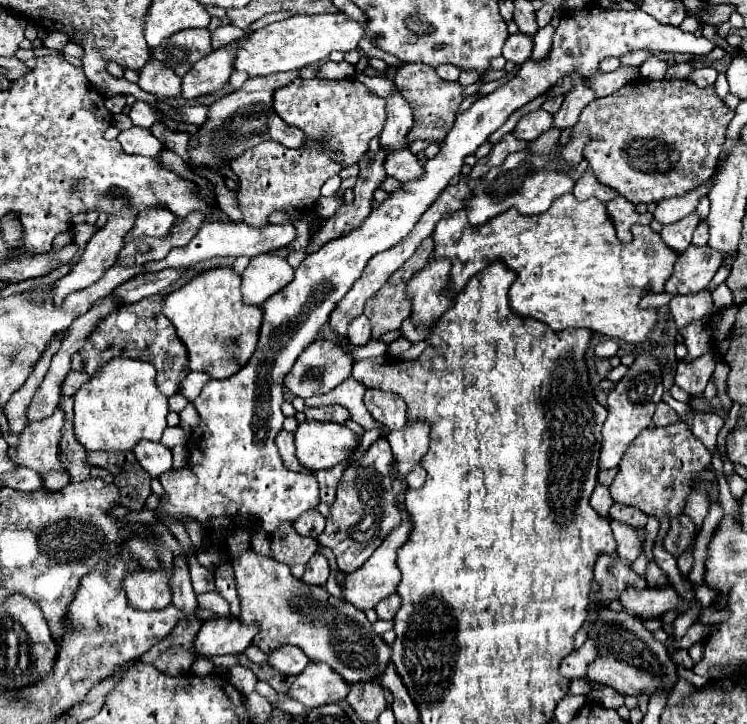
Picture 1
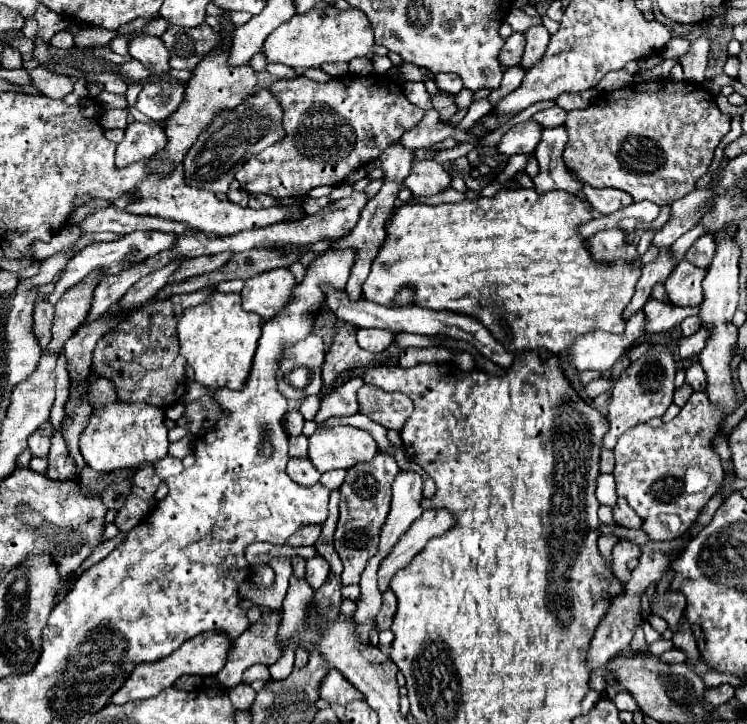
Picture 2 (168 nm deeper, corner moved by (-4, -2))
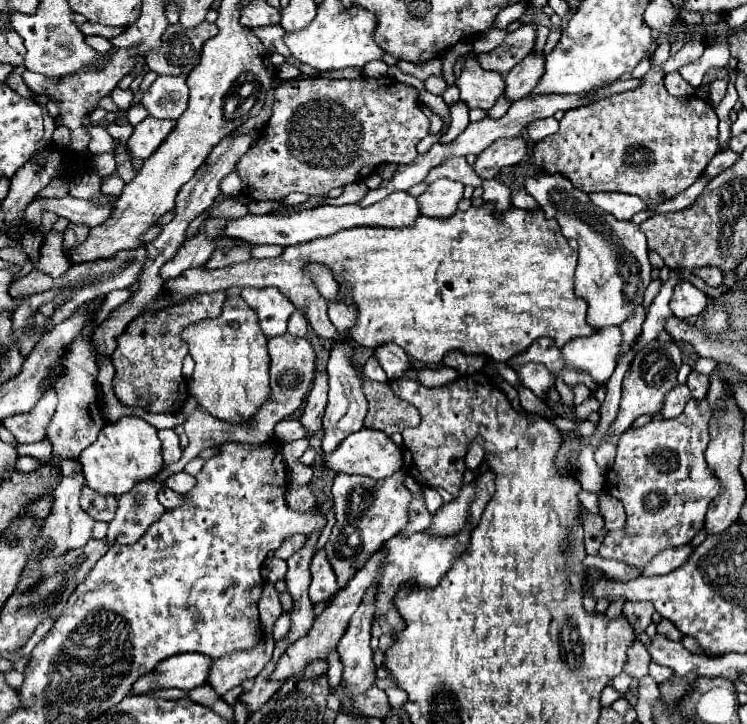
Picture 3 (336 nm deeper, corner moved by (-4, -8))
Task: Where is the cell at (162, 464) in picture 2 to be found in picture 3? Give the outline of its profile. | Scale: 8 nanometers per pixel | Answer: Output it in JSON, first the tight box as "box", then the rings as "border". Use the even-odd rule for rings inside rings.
{"box":[164,471,196,493],"border":[[[180,471],[180,473],[170,475],[170,477],[166,479],[166,483],[164,483],[164,485],[166,485],[166,487],[170,487],[170,489],[174,489],[176,493],[188,493],[188,491],[196,485],[196,479],[194,479],[192,475],[188,475],[188,473]]]}

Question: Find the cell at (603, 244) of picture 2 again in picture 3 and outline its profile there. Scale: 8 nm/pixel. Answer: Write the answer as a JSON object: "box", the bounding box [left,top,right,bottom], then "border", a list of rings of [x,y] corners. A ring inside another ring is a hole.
{"box":[526,173,652,329],"border":[[[536,173],[526,181],[526,191],[536,197],[536,201],[548,201],[556,207],[556,221],[562,233],[576,239],[580,245],[580,257],[576,267],[576,295],[588,303],[588,323],[594,329],[604,329],[610,325],[620,325],[634,313],[644,301],[644,291],[650,283],[652,265],[648,261],[646,237],[632,221],[620,221],[610,213],[602,213],[590,197],[576,189],[560,173],[546,175]]]}

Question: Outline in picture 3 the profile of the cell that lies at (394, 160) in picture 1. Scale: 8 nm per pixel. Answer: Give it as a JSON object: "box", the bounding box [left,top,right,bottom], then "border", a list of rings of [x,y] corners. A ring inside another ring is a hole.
{"box":[418,179,464,217],"border":[[[436,179],[434,183],[428,185],[426,193],[418,197],[422,215],[428,217],[452,217],[458,209],[458,203],[462,199],[464,185],[452,179]]]}

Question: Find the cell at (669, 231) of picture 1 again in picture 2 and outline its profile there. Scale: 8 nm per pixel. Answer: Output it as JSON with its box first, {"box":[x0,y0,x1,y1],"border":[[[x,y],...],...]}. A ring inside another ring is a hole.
{"box":[624,247,676,319],"border":[[[662,247],[660,253],[658,253],[658,257],[656,257],[652,263],[648,263],[648,265],[642,267],[642,277],[640,277],[640,281],[638,281],[638,285],[636,285],[636,293],[634,293],[630,305],[628,305],[626,311],[624,311],[624,317],[626,317],[626,319],[628,319],[632,313],[636,313],[638,309],[644,307],[644,303],[646,303],[646,299],[650,299],[652,287],[654,287],[656,283],[664,283],[664,281],[668,279],[668,275],[672,273],[674,261],[676,261],[676,259],[674,259],[674,255],[672,255],[672,249],[670,249],[670,247]]]}

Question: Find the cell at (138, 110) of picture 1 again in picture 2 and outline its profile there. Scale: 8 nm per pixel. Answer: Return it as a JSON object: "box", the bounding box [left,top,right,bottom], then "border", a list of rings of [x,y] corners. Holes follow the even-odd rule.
{"box":[136,83,184,121],"border":[[[146,83],[138,95],[136,109],[154,121],[160,121],[160,119],[168,119],[178,109],[182,99],[184,99],[182,85]]]}

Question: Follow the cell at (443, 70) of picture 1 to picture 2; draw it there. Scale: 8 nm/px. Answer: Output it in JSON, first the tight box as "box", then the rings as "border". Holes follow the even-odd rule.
{"box":[434,73,462,93],"border":[[[438,73],[434,77],[436,85],[440,91],[446,91],[446,93],[458,93],[462,89],[462,79],[458,79],[458,75],[454,73]]]}

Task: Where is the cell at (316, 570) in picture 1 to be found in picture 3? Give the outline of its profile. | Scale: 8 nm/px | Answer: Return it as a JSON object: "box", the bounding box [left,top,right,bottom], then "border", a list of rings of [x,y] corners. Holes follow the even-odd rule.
{"box":[308,549,340,605],"border":[[[324,549],[316,551],[312,565],[310,565],[310,571],[312,571],[312,583],[310,583],[308,593],[310,593],[310,601],[314,601],[314,605],[330,599],[340,589],[336,585],[336,575],[328,563]]]}

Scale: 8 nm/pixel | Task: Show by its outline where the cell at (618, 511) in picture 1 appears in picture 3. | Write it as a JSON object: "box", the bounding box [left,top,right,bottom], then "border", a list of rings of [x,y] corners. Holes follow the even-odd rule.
{"box":[598,491,626,531],"border":[[[604,491],[598,493],[598,509],[600,509],[600,515],[602,515],[608,531],[624,527],[624,523],[626,523],[624,507],[618,499],[610,497],[610,493],[604,493]]]}

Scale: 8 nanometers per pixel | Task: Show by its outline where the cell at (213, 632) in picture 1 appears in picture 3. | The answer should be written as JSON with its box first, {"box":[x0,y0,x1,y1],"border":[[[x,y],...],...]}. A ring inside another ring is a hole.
{"box":[132,653,212,695],"border":[[[182,653],[178,657],[170,657],[170,661],[158,663],[152,673],[140,677],[134,683],[132,693],[140,695],[150,689],[168,689],[168,687],[190,691],[206,683],[210,665],[212,665],[210,657],[202,657],[198,653]]]}

